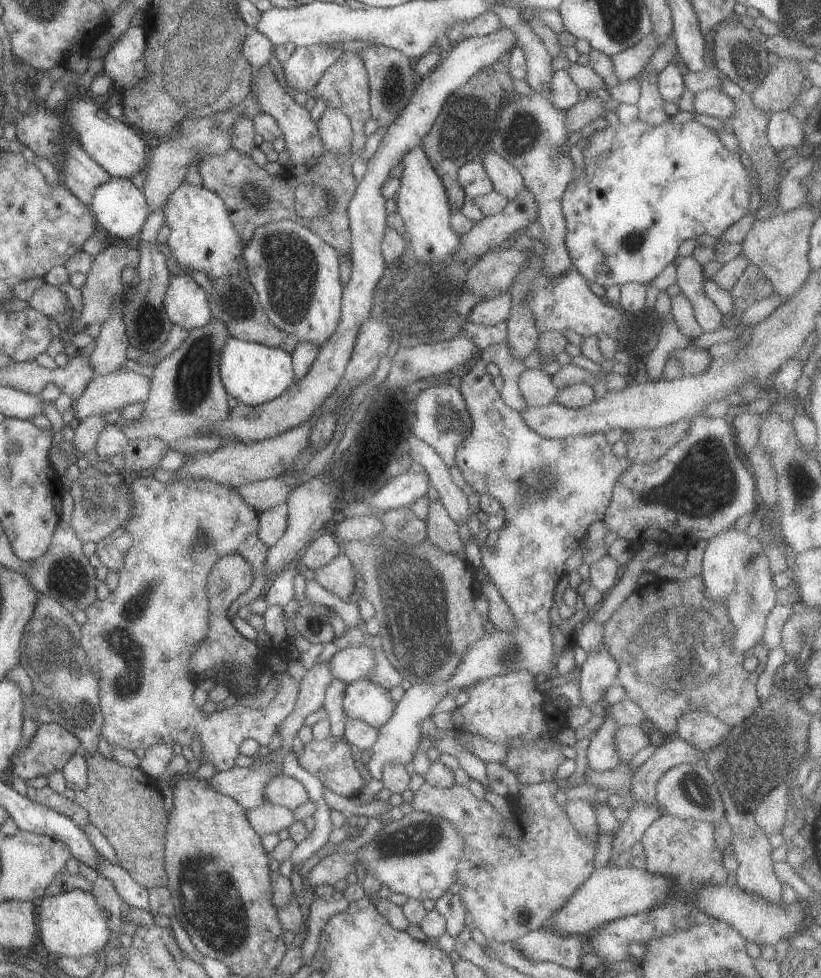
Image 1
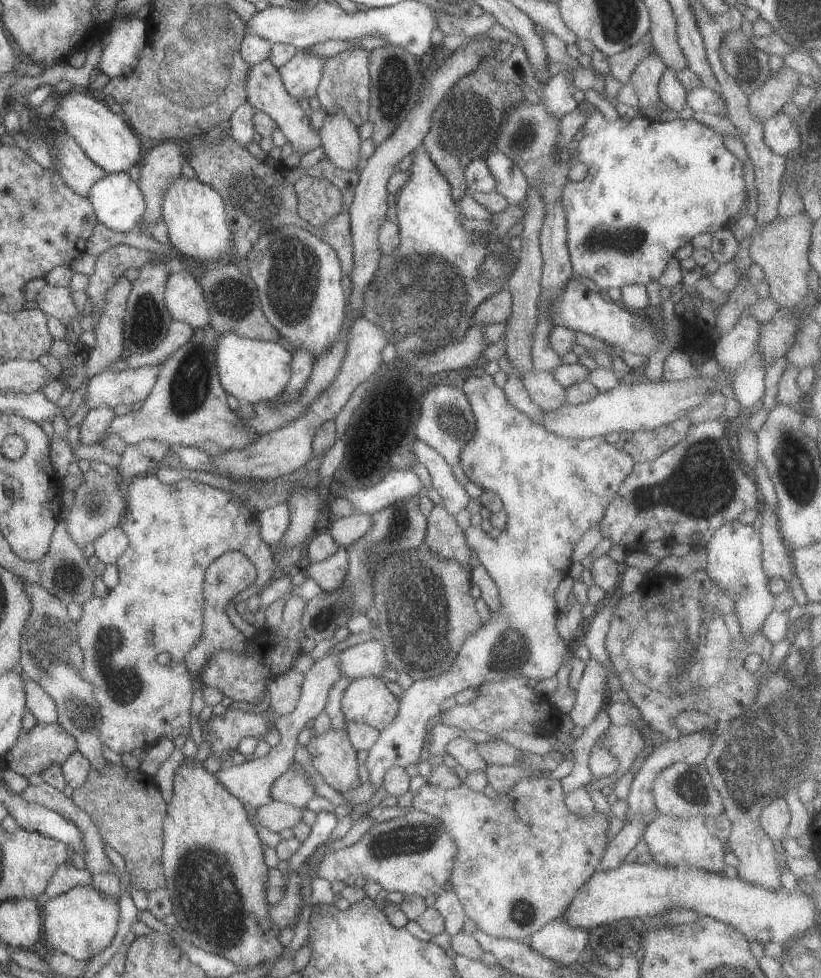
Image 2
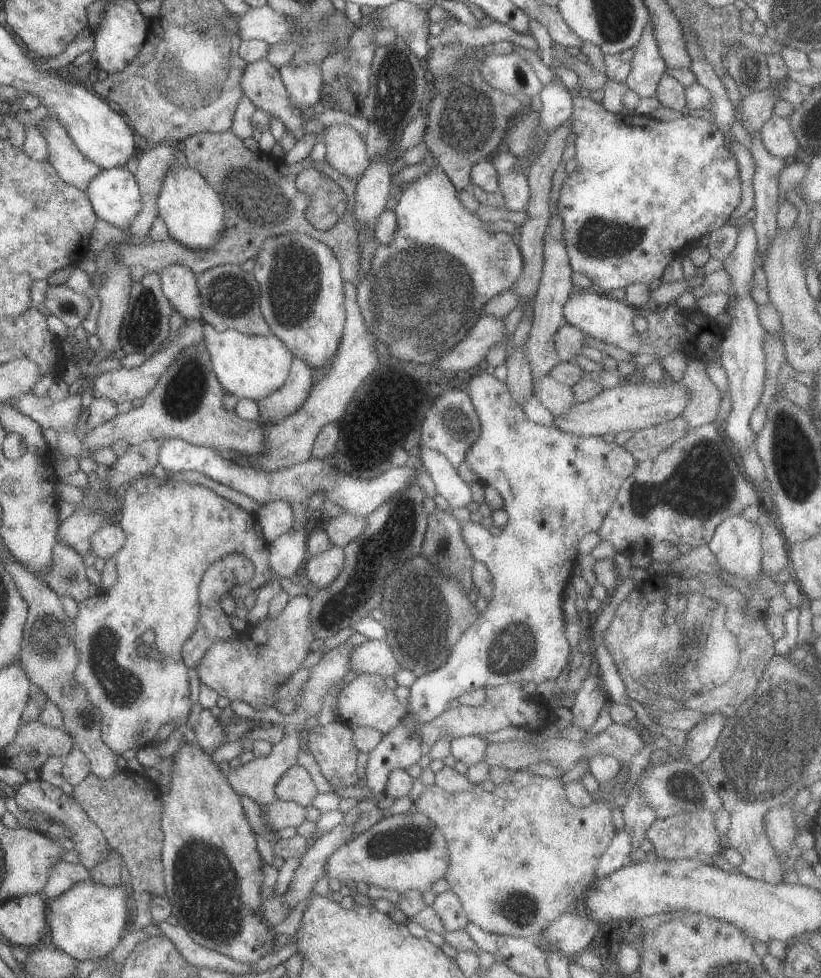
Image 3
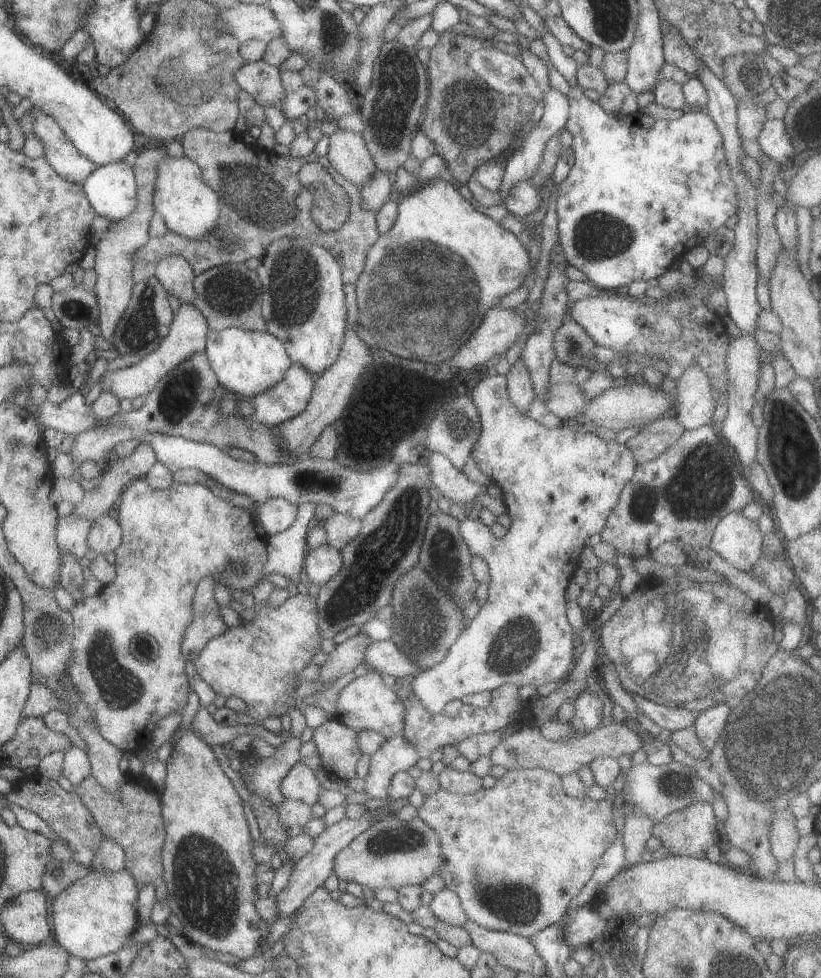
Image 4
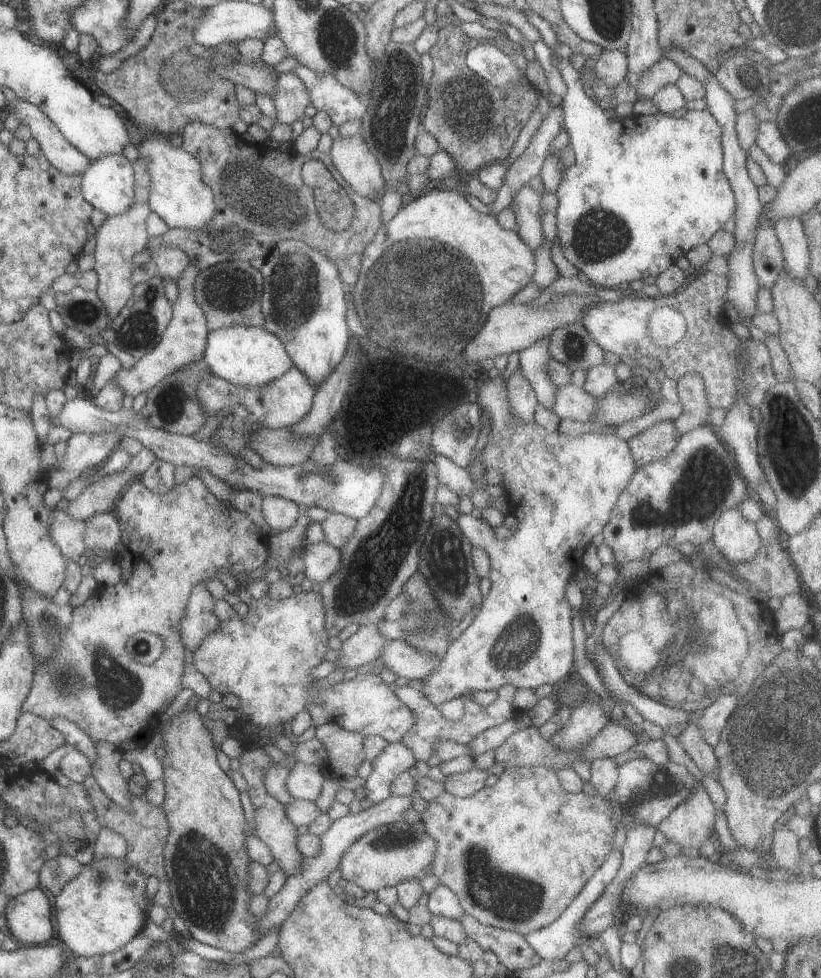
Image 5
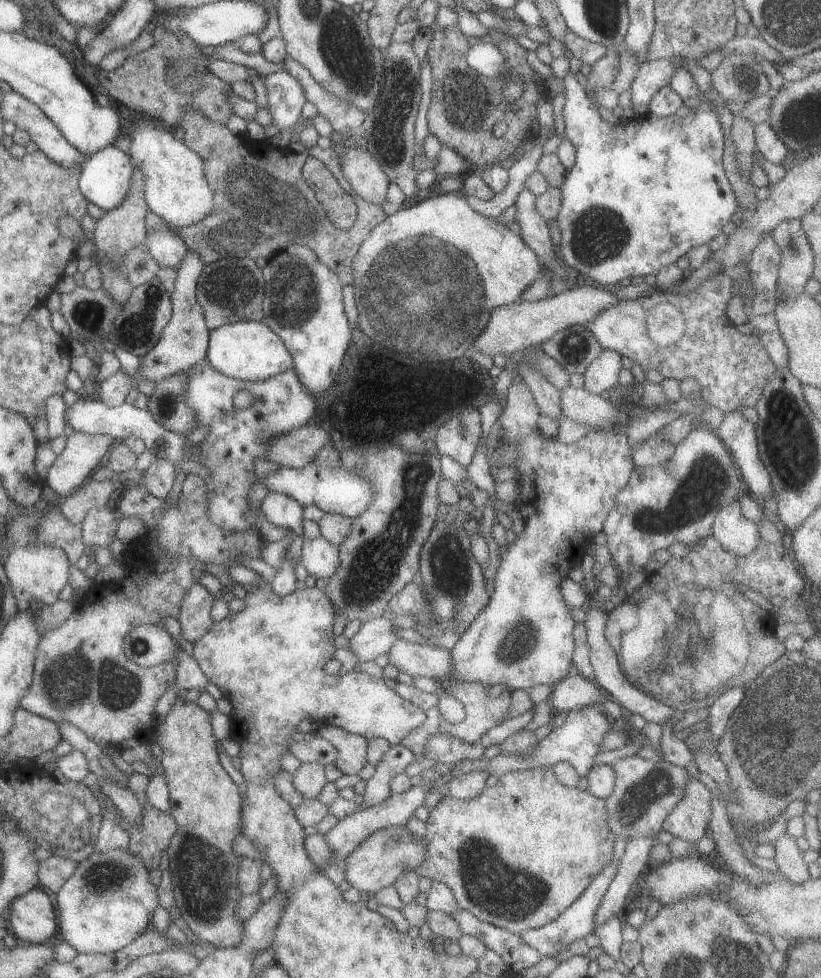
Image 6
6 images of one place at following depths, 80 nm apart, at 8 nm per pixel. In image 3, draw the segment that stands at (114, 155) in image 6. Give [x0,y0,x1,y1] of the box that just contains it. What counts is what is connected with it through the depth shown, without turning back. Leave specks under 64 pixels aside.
[84,166,142,231]

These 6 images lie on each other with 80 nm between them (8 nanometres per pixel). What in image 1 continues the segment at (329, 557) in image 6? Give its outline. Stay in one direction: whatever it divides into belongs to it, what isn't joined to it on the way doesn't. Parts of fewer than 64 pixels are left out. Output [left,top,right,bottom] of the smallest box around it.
[314,553,356,602]

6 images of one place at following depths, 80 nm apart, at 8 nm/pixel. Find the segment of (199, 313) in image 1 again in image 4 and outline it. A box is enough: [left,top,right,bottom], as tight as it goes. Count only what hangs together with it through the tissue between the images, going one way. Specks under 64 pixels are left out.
[154,255,195,304]

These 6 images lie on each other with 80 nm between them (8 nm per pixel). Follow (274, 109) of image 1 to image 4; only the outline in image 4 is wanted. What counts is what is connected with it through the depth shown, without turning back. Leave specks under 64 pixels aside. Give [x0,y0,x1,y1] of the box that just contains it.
[233,59,283,108]

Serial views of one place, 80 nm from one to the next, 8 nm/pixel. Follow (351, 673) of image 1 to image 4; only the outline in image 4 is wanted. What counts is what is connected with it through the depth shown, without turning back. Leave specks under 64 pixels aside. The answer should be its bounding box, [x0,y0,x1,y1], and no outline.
[363,639,416,679]

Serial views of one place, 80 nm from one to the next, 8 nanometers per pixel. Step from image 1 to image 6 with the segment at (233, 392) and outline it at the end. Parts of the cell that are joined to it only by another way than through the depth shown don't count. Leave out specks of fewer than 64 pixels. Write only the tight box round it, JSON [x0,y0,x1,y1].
[203,321,292,381]

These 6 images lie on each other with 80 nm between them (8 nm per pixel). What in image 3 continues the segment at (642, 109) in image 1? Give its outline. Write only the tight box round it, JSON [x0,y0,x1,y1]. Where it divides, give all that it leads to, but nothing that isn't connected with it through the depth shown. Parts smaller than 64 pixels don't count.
[624,20,666,98]

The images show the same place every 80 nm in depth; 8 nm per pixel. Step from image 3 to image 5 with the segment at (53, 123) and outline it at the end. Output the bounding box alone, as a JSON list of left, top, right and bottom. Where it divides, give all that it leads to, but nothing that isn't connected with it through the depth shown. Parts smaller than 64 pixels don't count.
[3,98,90,175]

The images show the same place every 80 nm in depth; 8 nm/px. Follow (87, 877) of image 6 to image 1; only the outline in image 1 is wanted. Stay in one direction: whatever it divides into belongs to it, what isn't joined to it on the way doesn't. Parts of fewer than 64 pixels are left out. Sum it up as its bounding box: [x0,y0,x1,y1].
[35,889,110,958]

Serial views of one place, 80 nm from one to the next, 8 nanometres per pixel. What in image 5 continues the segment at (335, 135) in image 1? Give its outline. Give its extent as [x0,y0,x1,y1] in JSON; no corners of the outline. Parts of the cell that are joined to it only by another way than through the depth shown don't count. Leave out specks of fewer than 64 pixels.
[329,133,386,200]

